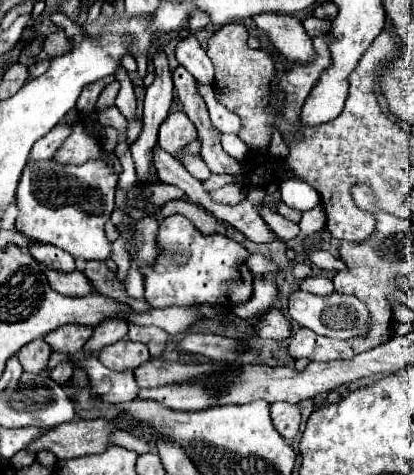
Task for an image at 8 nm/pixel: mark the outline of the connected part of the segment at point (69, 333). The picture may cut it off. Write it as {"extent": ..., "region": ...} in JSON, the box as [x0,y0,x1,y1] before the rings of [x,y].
{"extent":[45,324,93,356],"region":[[[73,324],[73,326],[57,328],[57,332],[51,332],[49,336],[45,336],[45,342],[49,342],[49,346],[55,352],[63,352],[63,354],[75,356],[77,352],[83,350],[83,346],[91,338],[91,334],[93,334],[93,326]]]}

